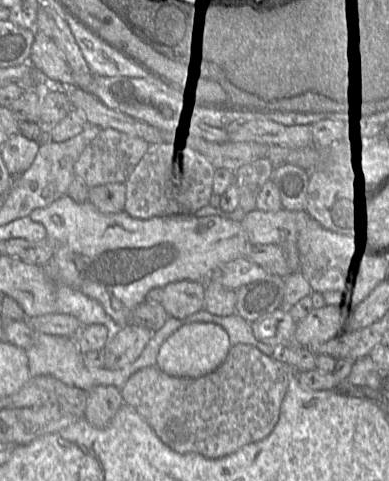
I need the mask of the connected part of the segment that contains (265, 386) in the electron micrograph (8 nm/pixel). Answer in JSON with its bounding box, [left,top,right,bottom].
[120,343,293,459]

